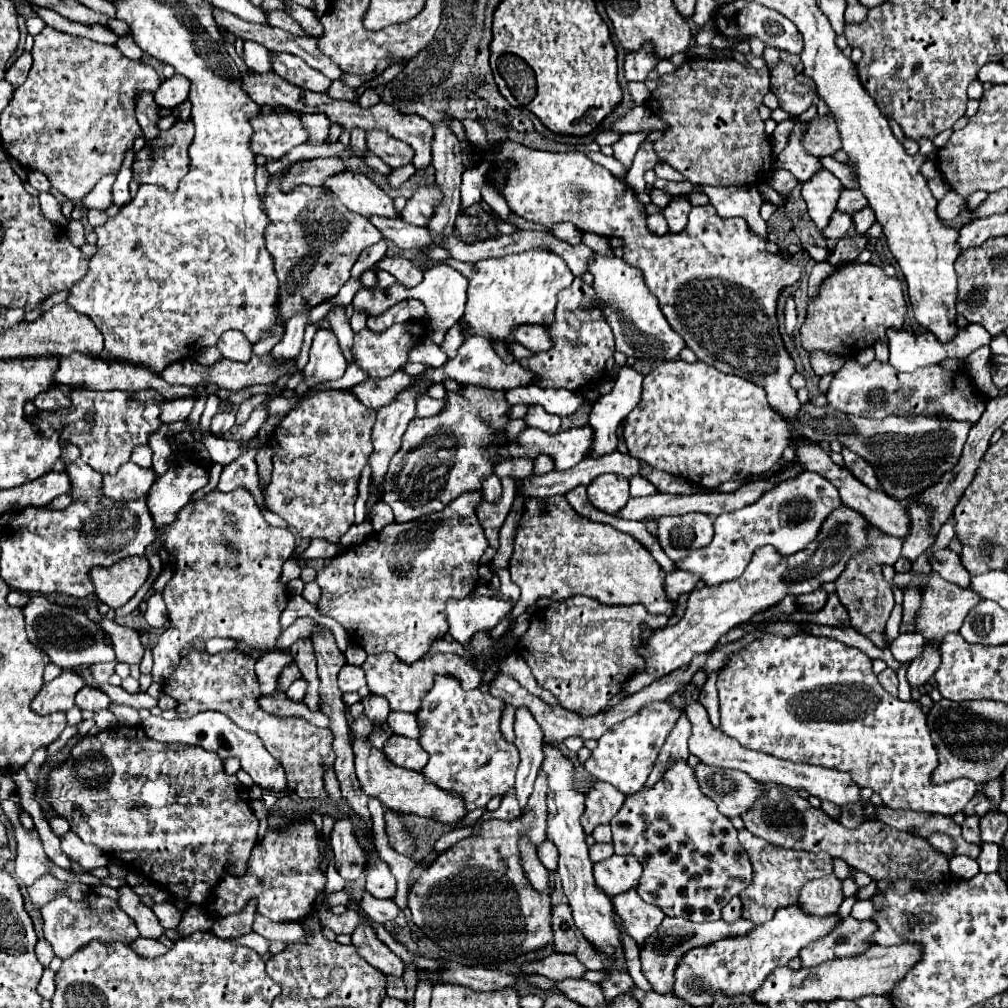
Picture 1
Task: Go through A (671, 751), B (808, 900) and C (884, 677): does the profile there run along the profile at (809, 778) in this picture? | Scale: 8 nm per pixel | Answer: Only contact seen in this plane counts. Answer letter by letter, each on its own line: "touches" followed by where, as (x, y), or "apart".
A: touches (690, 731)
B: apart
C: apart

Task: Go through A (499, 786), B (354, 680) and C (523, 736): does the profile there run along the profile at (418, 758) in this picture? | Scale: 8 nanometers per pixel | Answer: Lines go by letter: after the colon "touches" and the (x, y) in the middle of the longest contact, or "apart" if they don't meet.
A: touches (426, 752)
B: apart
C: apart

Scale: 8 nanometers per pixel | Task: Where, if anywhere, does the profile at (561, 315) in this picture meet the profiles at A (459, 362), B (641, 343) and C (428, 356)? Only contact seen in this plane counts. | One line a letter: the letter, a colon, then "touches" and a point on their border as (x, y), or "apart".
A: touches (528, 370)
B: touches (604, 316)
C: apart

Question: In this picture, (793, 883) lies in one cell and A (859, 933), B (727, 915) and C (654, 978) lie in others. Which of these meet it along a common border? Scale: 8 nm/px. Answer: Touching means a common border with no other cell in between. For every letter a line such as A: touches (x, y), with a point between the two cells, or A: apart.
A: apart
B: touches (742, 904)
C: touches (749, 920)

